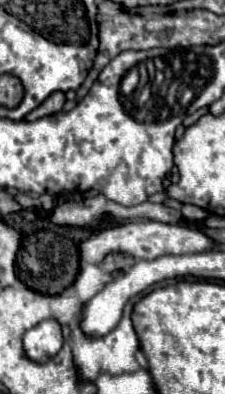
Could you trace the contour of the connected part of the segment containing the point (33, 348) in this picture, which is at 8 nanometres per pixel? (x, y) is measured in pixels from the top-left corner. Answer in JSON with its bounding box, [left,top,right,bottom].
[23,319,63,361]

